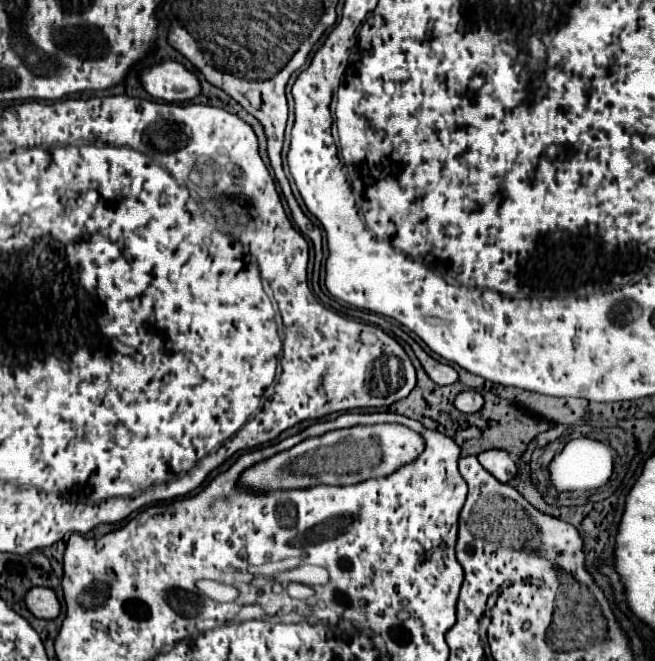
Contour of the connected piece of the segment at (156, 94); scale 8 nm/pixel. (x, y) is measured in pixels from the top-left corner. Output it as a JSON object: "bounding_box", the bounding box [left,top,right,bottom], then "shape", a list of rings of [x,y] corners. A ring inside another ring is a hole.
{"bounding_box":[141,62,201,102],"shape":[[[161,62],[143,70],[141,84],[153,98],[165,102],[187,102],[201,94],[197,74],[179,62]]]}

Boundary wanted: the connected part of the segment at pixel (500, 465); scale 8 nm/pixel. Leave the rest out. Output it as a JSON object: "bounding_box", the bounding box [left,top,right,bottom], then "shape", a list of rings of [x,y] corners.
{"bounding_box":[477,450,517,482],"shape":[[[485,450],[477,458],[499,482],[509,482],[517,474],[517,464],[509,454],[505,454],[505,450]]]}

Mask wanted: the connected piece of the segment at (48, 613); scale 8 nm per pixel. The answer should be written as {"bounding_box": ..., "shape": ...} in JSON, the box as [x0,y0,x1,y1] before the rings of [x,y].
{"bounding_box":[27,588,61,620],"shape":[[[31,588],[27,594],[27,608],[33,616],[43,620],[55,620],[61,614],[61,604],[51,588]]]}

